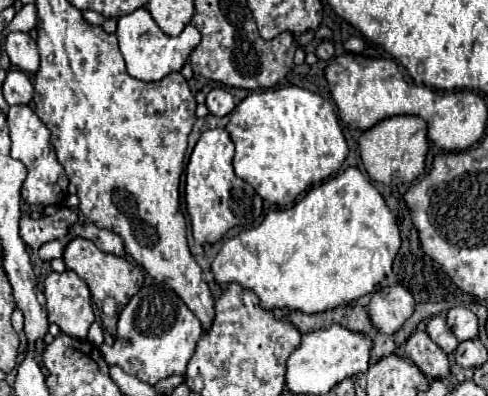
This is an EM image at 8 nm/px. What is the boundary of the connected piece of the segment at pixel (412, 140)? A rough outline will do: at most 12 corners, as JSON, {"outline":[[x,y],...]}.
{"outline":[[389,117],[361,135],[373,181],[401,185],[425,169],[427,125]]}

